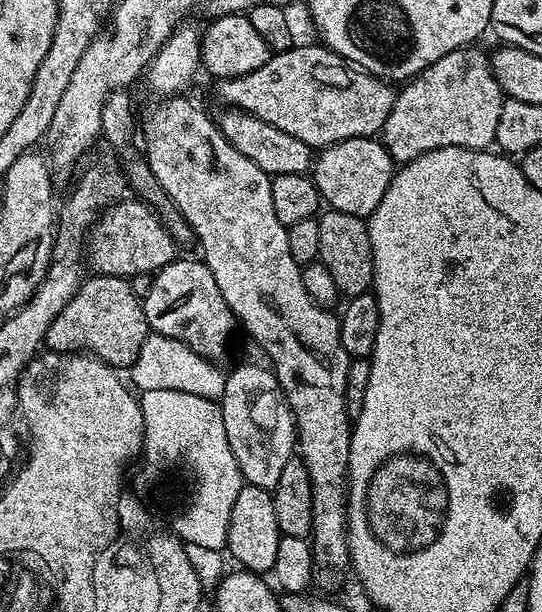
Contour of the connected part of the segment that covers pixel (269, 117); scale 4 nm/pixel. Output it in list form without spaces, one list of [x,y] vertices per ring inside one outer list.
[[[319,42],[299,44],[285,52],[269,55],[268,60],[250,74],[220,80],[216,92],[225,100],[223,103],[262,118],[262,122],[270,122],[270,126],[278,126],[278,130],[286,130],[286,134],[294,134],[294,138],[306,142],[313,150],[328,148],[346,138],[375,137],[383,129],[394,106],[397,89],[389,81],[379,80],[377,76],[349,64]]]

